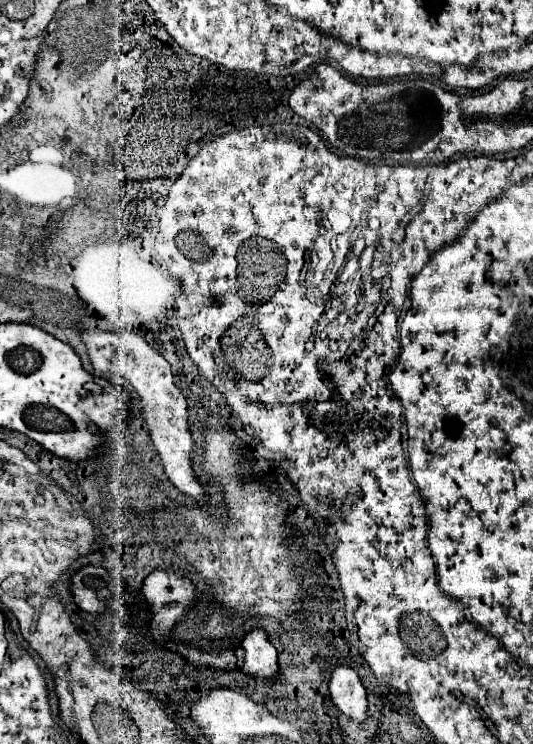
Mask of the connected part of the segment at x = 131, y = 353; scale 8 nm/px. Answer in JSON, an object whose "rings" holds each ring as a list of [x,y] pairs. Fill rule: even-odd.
{"rings":[[[82,330],[80,332],[80,340],[84,342],[86,346],[86,352],[88,352],[88,358],[94,366],[94,374],[97,377],[103,377],[108,380],[117,390],[125,389],[127,392],[134,394],[132,399],[140,399],[140,403],[130,404],[135,405],[135,411],[144,414],[144,420],[148,424],[148,432],[150,432],[150,438],[162,458],[162,464],[164,464],[164,472],[166,476],[172,480],[172,484],[188,494],[188,496],[194,496],[196,500],[202,500],[204,498],[204,488],[202,484],[192,476],[192,436],[190,436],[190,430],[188,430],[188,406],[186,406],[186,400],[182,396],[182,392],[174,386],[174,378],[172,378],[172,372],[170,372],[170,364],[152,348],[148,346],[148,342],[138,336],[138,334],[132,334],[132,332],[126,332],[126,330],[118,330],[118,332],[102,332],[102,330]]]}

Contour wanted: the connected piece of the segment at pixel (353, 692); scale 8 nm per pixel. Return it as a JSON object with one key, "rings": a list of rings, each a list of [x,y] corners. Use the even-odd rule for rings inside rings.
{"rings":[[[340,666],[332,670],[332,680],[330,680],[330,696],[332,702],[336,704],[336,708],[364,724],[366,722],[366,710],[368,710],[368,700],[366,700],[366,690],[356,674],[356,670],[348,668],[348,666]]]}

